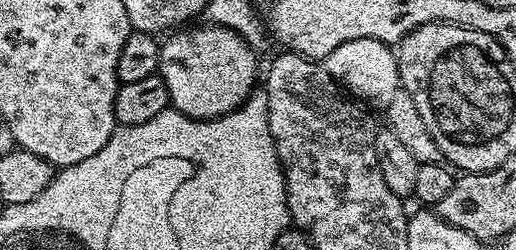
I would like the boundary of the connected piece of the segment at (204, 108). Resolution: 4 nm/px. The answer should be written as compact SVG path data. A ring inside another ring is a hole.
M204 24L205 26L201 26L198 30L189 30L193 28L181 28L176 32L170 33L168 35L169 38L166 42L162 41L160 43L161 48L161 69L159 71L161 79L167 84L167 92L169 93L169 100L172 106L172 109L178 110L179 112L183 112L189 118L221 118L224 114L230 114L232 110L238 110L242 104L249 99L249 95L254 93L255 87L253 86L258 84L259 82L259 74L257 78L257 60L259 60L258 55L254 53L252 47L248 45L238 35L235 31L225 27L218 26L214 24Z

